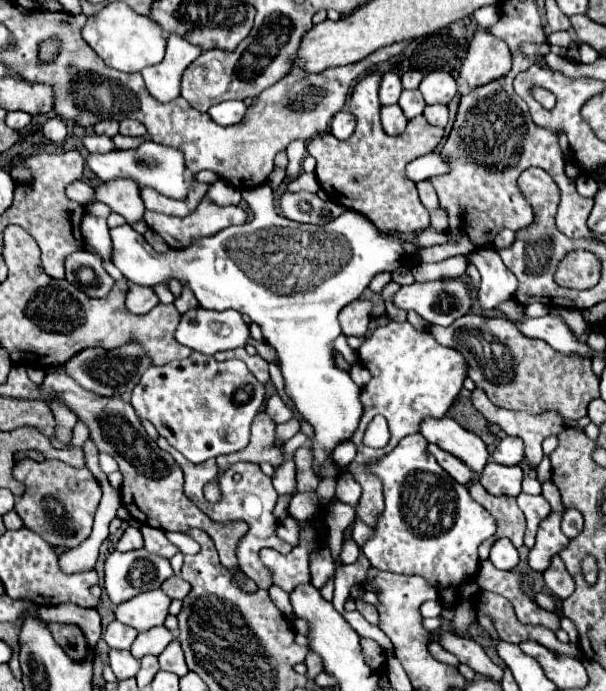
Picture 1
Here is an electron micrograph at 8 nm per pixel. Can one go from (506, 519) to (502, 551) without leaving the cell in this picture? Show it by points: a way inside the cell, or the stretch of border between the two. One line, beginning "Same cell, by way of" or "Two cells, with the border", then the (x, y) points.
Two cells, with the border (488, 559), (490, 549), (499, 538), (507, 537), (508, 541), (511, 541), (512, 545), (517, 549)

